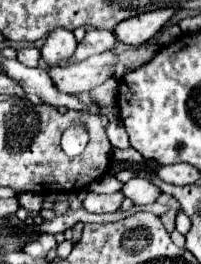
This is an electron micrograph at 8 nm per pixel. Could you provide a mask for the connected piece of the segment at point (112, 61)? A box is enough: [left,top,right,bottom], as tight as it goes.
[48,52,116,94]

